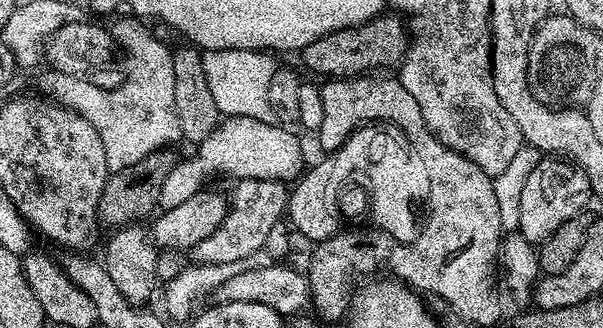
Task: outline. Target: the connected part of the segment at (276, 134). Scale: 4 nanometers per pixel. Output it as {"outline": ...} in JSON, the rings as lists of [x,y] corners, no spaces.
{"outline":[[[230,116],[221,119],[220,125],[210,134],[210,138],[195,145],[193,152],[196,153],[189,160],[181,159],[174,166],[174,170],[166,174],[162,182],[159,207],[165,210],[190,200],[207,185],[204,184],[207,180],[214,179],[216,175],[232,176],[233,181],[295,181],[306,168],[304,152],[300,149],[295,134],[287,132],[284,128],[287,127],[276,122],[267,124],[258,118],[246,118],[245,116]]]}

